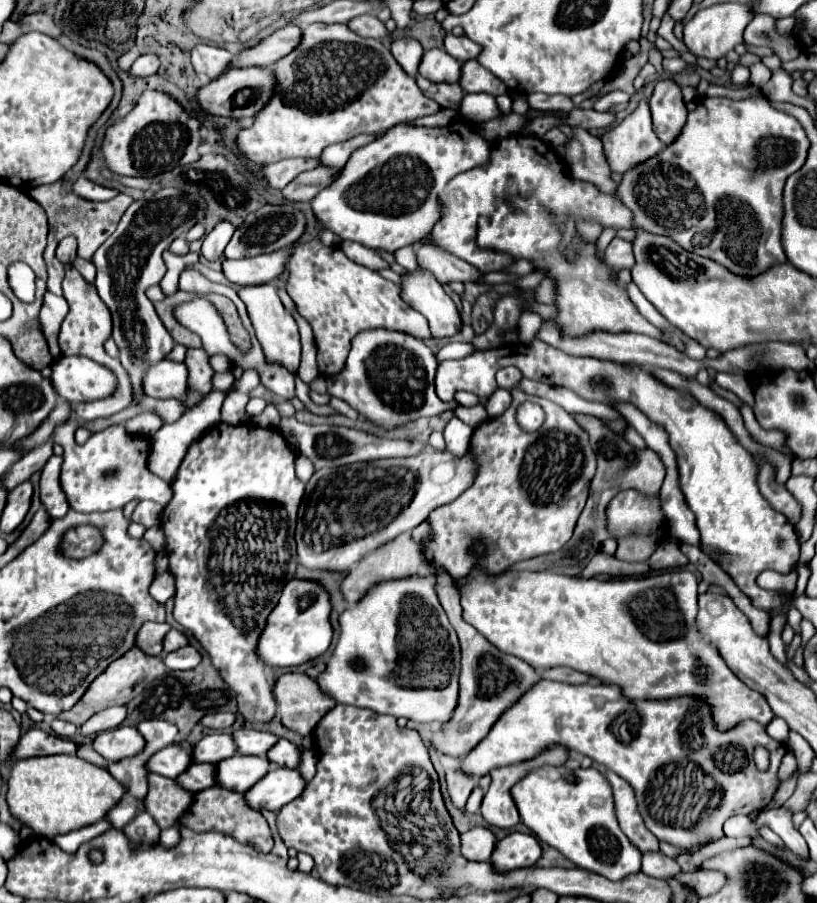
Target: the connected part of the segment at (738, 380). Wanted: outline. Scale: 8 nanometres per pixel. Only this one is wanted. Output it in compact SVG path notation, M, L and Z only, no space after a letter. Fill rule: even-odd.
M717 372L715 381L719 386L730 390L741 400L753 408L755 400L754 393L749 387L748 379L745 375Z

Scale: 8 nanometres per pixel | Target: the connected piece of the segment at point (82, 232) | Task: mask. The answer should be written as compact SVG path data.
M89 149L83 151L83 155L79 157L77 165L59 181L55 183L49 183L49 185L40 185L36 187L31 187L27 190L27 193L30 198L37 201L47 217L49 217L49 245L45 249L45 261L47 261L47 271L49 271L49 279L47 279L47 291L55 293L55 295L63 295L61 291L61 281L63 281L63 265L55 259L55 249L57 249L57 243L69 235L77 237L79 241L79 247L81 247L81 253L79 257L91 261L91 255L95 253L95 249L117 229L117 223L119 219L123 217L125 209L133 203L131 197L127 195L121 195L121 197L115 197L111 201L105 201L105 203L93 203L93 201L85 201L81 197L77 197L73 191L71 191L71 183L83 175L83 169L87 165L87 159L89 159Z

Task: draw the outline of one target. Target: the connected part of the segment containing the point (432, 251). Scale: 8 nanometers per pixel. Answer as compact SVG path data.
M423 239L417 251L417 261L421 267L433 271L441 285L449 285L453 281L477 283L483 277L477 267L469 265L467 261L461 261L459 257L453 257L451 253L435 249L435 245L431 245L427 239Z

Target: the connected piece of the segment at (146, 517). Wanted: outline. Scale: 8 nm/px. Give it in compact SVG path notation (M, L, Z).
M141 501L141 503L137 505L137 509L133 511L131 521L141 523L141 525L145 525L145 527L153 527L153 525L159 525L159 521L161 521L161 511L163 511L163 507L159 507L157 503L153 503L153 501Z

